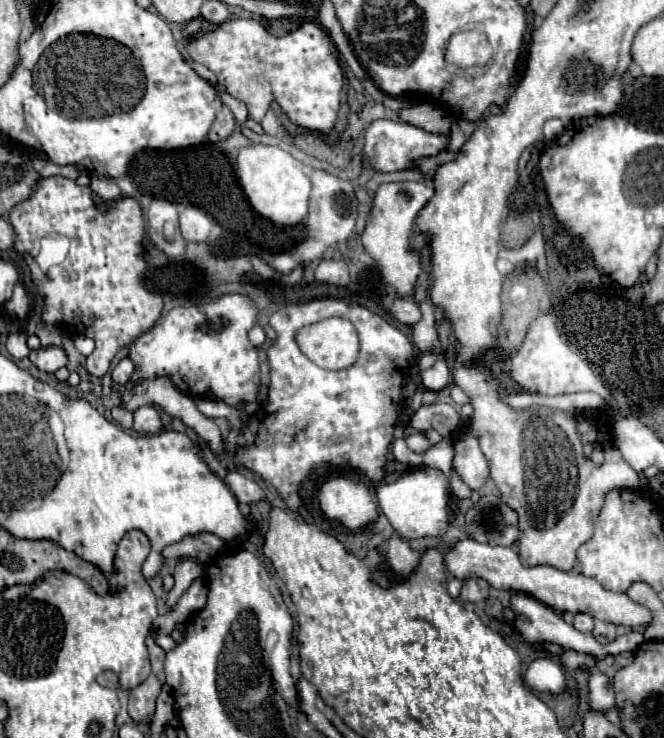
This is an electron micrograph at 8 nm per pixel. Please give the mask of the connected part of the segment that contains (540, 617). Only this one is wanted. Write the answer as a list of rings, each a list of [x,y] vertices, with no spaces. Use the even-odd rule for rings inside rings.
[[[514,594],[512,596],[512,610],[516,614],[516,630],[522,634],[522,638],[530,644],[536,644],[536,642],[554,642],[562,648],[568,648],[568,650],[574,650],[574,652],[582,652],[582,654],[588,654],[592,656],[594,660],[604,660],[606,656],[616,656],[620,652],[626,652],[626,650],[634,650],[638,648],[642,642],[644,642],[644,636],[640,632],[630,632],[630,634],[624,634],[612,642],[602,642],[602,640],[596,640],[592,634],[582,634],[578,632],[572,624],[564,622],[560,614],[556,614],[550,606],[544,606],[544,602],[528,596],[528,594]]]

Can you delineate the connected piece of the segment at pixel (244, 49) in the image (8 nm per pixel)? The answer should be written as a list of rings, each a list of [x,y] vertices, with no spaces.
[[[236,18],[192,40],[188,54],[192,60],[218,72],[226,92],[246,104],[252,120],[260,122],[270,102],[278,102],[296,126],[322,134],[334,128],[344,76],[332,52],[332,40],[320,24],[302,22],[298,30],[276,38],[256,18]]]

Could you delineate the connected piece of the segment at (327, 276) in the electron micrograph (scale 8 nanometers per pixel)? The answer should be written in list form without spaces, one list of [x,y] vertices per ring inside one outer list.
[[[320,260],[314,272],[316,280],[324,280],[328,284],[338,284],[338,286],[348,286],[350,284],[350,274],[348,274],[348,264],[344,260]]]

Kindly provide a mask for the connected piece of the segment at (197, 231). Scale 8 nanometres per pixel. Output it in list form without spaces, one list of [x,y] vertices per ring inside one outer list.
[[[186,206],[180,214],[180,230],[186,242],[206,242],[214,220],[200,208]]]

